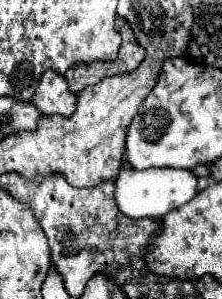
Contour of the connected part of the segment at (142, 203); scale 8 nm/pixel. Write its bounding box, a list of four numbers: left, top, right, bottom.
[116,169,198,219]

